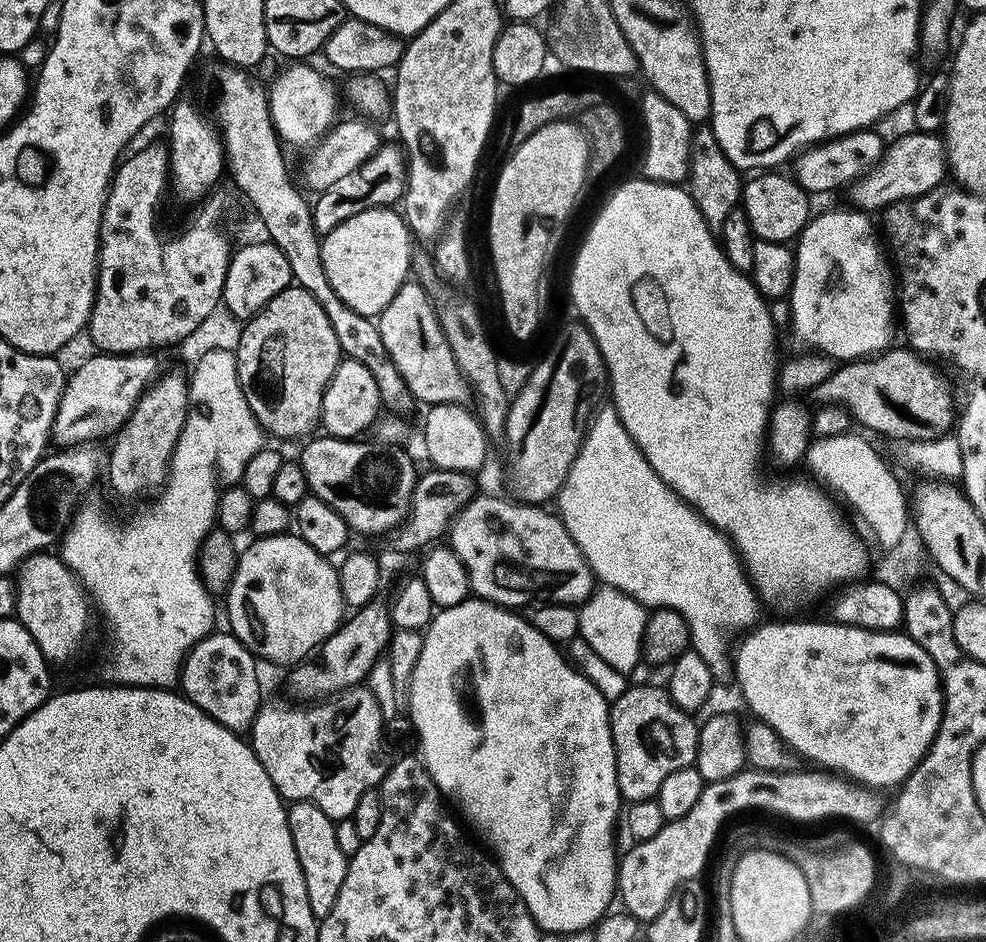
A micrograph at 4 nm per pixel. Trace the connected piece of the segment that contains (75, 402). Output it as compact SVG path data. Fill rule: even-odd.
M152 352L95 354L84 360L64 381L62 398L58 402L52 423L51 439L57 445L92 444L102 436L111 437L120 431L144 391L161 375L162 367Z

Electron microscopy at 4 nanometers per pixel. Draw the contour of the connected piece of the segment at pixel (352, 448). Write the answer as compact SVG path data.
M313 435L298 455L309 493L329 504L353 533L380 536L399 528L408 517L418 475L418 467L403 452L403 447L391 448L379 442L367 444L364 438L343 440L319 435Z

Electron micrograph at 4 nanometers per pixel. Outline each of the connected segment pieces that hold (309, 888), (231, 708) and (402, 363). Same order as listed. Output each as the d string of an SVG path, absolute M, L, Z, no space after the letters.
M293 800L287 809L290 838L294 838L294 854L298 854L298 866L302 866L302 878L306 878L306 898L317 921L321 921L330 914L338 898L338 890L342 890L350 858L342 854L342 849L338 847L336 821L328 817L326 810L318 810L318 806L309 800Z
M213 631L212 635L202 638L188 651L180 668L179 691L198 710L202 710L214 722L226 726L232 732L244 734L251 729L254 718L260 712L260 672L256 669L257 657L237 636L227 631Z
M406 282L390 298L390 306L382 310L378 317L382 346L386 346L386 354L394 358L394 366L398 366L398 374L412 391L413 397L424 406L433 404L462 404L470 400L470 389L464 375L458 370L458 362L454 362L454 354L444 337L437 309L432 309L433 301L428 291L421 284Z

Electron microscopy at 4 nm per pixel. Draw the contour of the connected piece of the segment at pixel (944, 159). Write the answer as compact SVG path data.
M912 130L909 136L900 136L893 144L891 141L885 147L882 159L861 180L851 184L851 203L857 209L876 214L899 200L933 192L945 183L949 172L948 150L944 146L943 135Z

